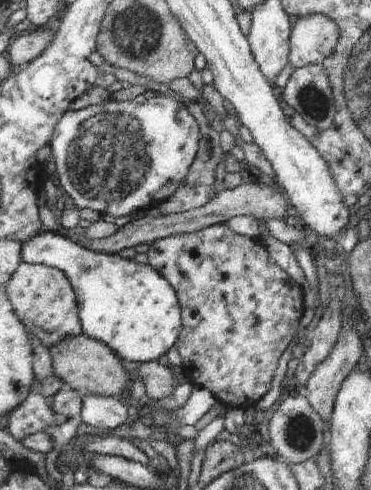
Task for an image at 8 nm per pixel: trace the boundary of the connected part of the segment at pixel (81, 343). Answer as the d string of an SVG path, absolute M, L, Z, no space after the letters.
M84 333L65 338L50 347L49 353L53 364L53 374L58 375L80 395L100 395L121 398L126 390L134 387L131 374L122 367L122 360L103 342L88 338Z

